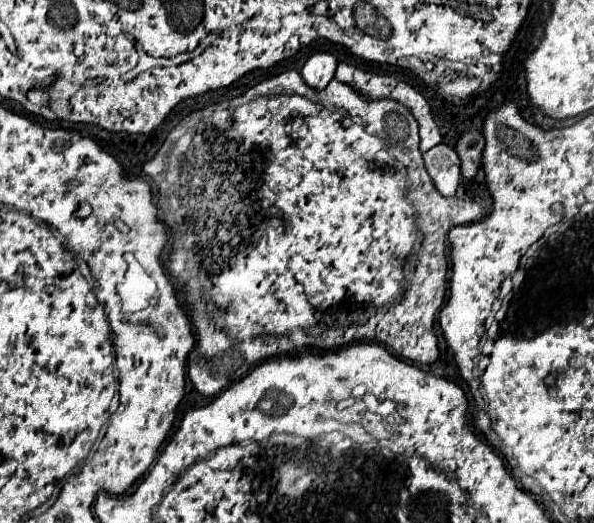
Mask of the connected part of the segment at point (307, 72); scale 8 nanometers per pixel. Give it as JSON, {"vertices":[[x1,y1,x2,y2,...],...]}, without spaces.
{"vertices":[[316,52,304,62,300,74,308,86,322,88,326,86,326,82,330,82,330,78,334,78,334,72,336,58,332,56,332,52]]}

